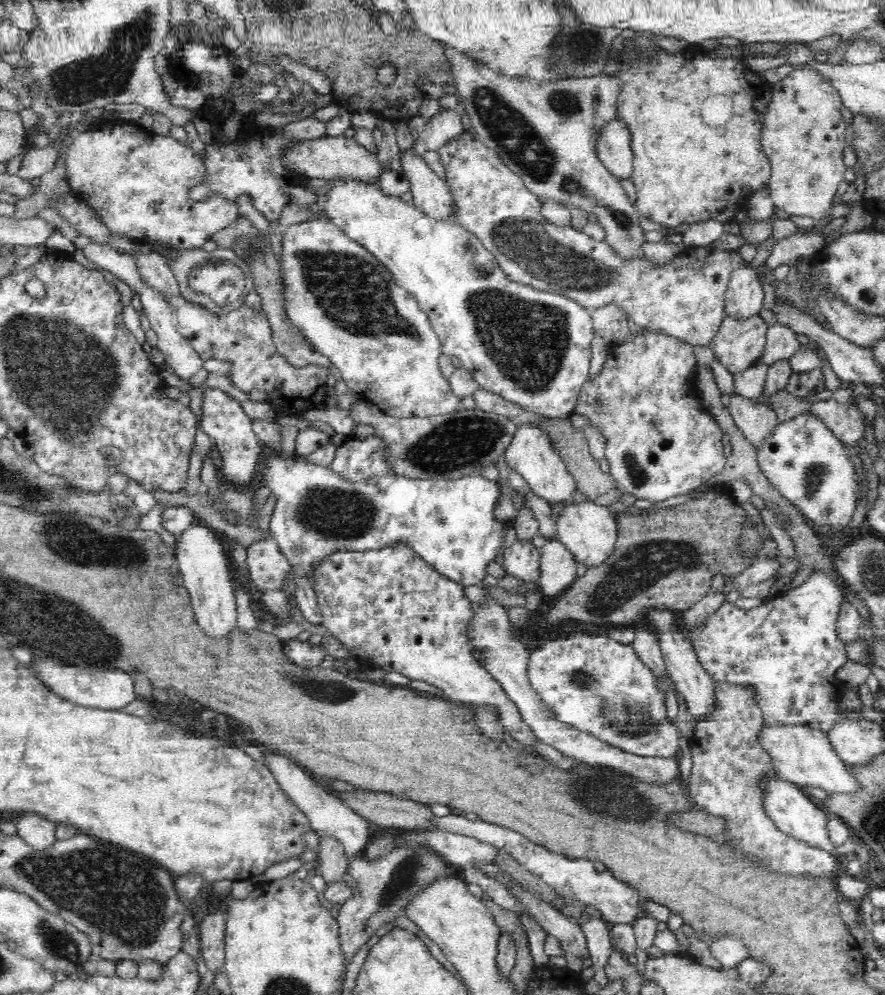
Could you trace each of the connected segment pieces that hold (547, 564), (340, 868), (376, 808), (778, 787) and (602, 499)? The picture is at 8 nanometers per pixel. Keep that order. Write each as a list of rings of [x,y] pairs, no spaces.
[[[551,540],[542,548],[538,586],[545,596],[564,593],[578,578],[576,561],[558,540]]]
[[[328,833],[319,835],[319,839],[319,875],[324,878],[327,886],[342,882],[346,872],[349,872],[348,856],[345,853],[344,843],[338,840],[336,835]]]
[[[360,787],[351,792],[337,792],[336,796],[340,797],[345,805],[348,805],[360,816],[363,816],[370,823],[378,824],[381,828],[394,827],[399,831],[418,830],[419,832],[435,829],[432,820],[436,818],[436,814],[432,812],[428,803],[394,796],[392,793],[372,792]]]
[[[770,778],[766,785],[762,784],[762,787],[766,793],[766,800],[764,800],[766,811],[774,819],[778,829],[795,840],[805,842],[808,846],[828,854],[836,854],[836,843],[830,839],[830,833],[828,833],[828,812],[824,808],[818,808],[812,800],[809,800],[802,793],[803,788],[791,782],[777,780],[777,778]]]
[[[570,417],[558,418],[540,418],[535,422],[538,430],[545,432],[549,438],[554,451],[563,459],[567,470],[574,476],[577,481],[578,493],[580,498],[585,498],[592,503],[604,505],[613,508],[613,505],[622,497],[623,492],[619,489],[618,484],[610,477],[610,474],[602,473],[600,464],[594,461],[589,450],[589,442],[582,429],[572,425]]]

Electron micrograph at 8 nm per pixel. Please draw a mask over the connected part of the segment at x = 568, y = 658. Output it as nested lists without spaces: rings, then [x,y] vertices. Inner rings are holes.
[[[580,633],[541,642],[529,654],[527,680],[539,700],[564,725],[592,734],[603,742],[638,756],[678,758],[680,755],[681,731],[668,718],[667,694],[658,685],[658,675],[646,666],[633,645],[622,644],[608,635]]]

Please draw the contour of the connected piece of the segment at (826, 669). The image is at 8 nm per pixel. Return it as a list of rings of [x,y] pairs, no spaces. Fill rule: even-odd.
[[[816,571],[796,588],[782,591],[774,598],[766,598],[760,606],[749,610],[738,608],[732,602],[724,602],[712,611],[697,627],[690,629],[684,621],[684,613],[676,612],[679,630],[693,648],[702,668],[717,684],[743,686],[751,690],[755,704],[762,711],[765,724],[774,726],[809,726],[812,730],[828,735],[834,726],[840,726],[848,718],[848,711],[840,704],[844,692],[850,686],[836,677],[836,672],[846,666],[848,650],[837,629],[840,605],[846,599],[830,571]]]

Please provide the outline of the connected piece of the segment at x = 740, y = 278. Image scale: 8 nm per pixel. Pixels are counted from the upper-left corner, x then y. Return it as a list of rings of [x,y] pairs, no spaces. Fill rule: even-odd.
[[[750,263],[736,267],[727,284],[725,315],[749,317],[758,313],[764,302],[763,283],[763,273]]]

